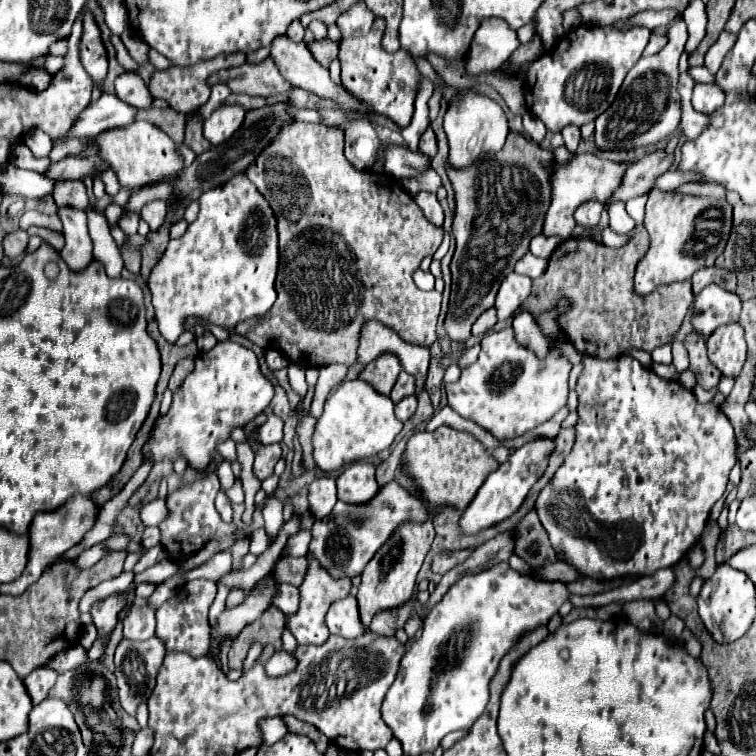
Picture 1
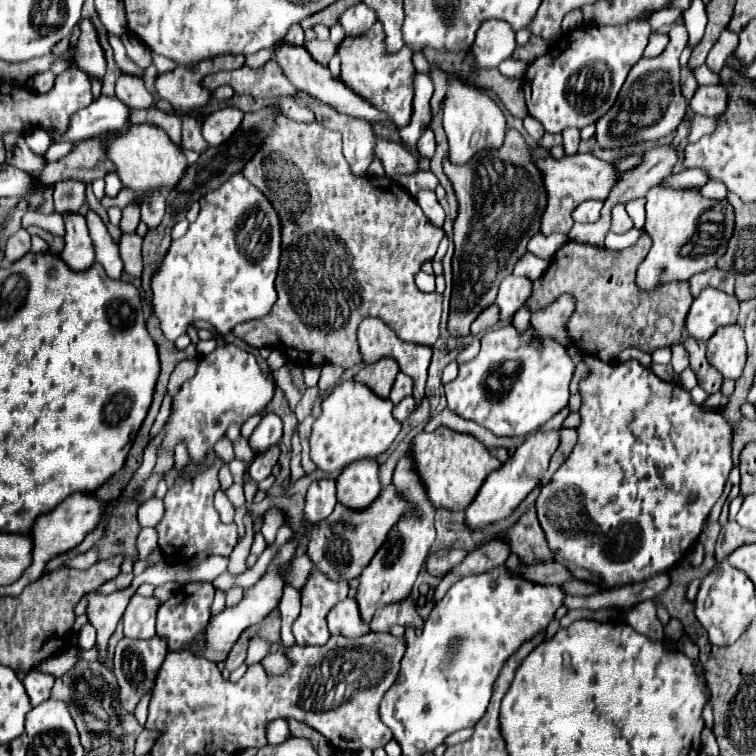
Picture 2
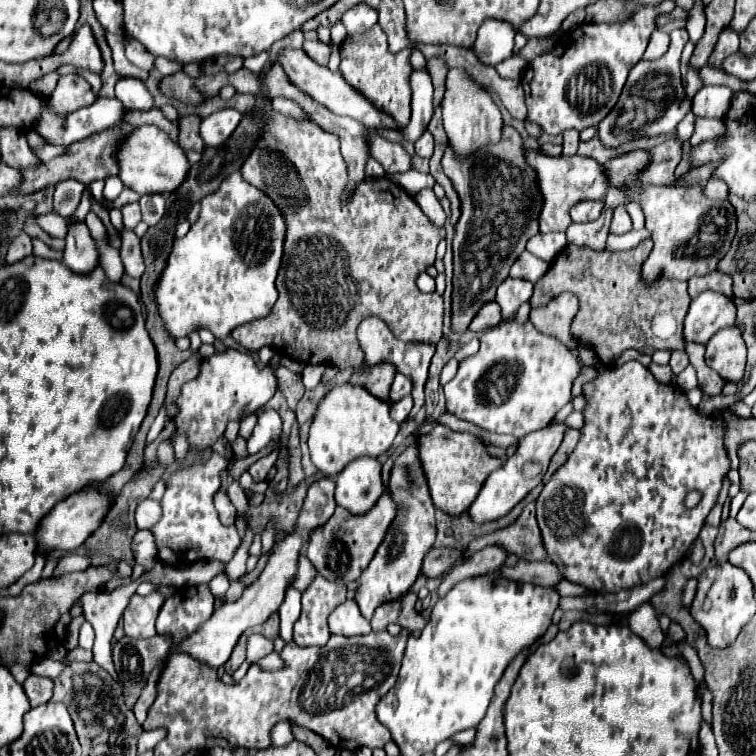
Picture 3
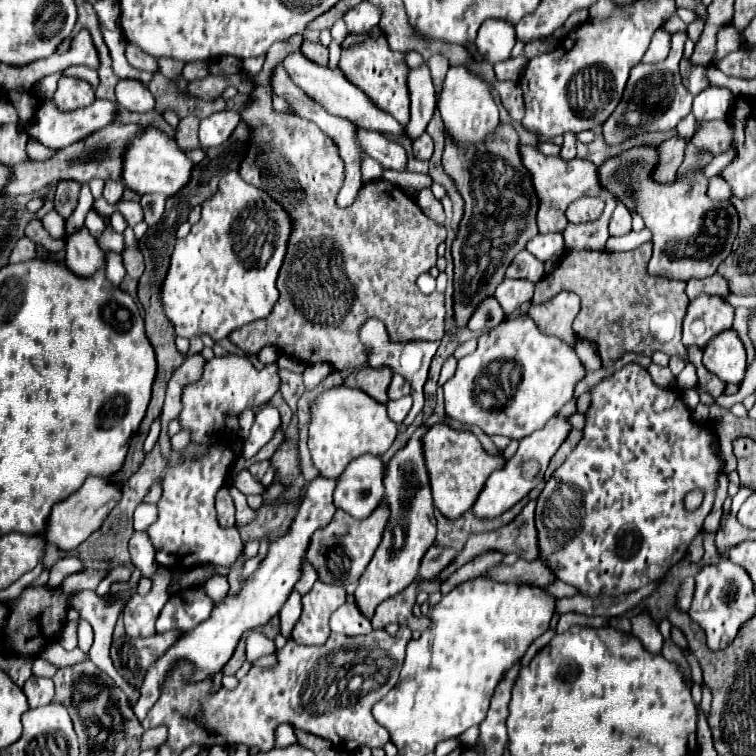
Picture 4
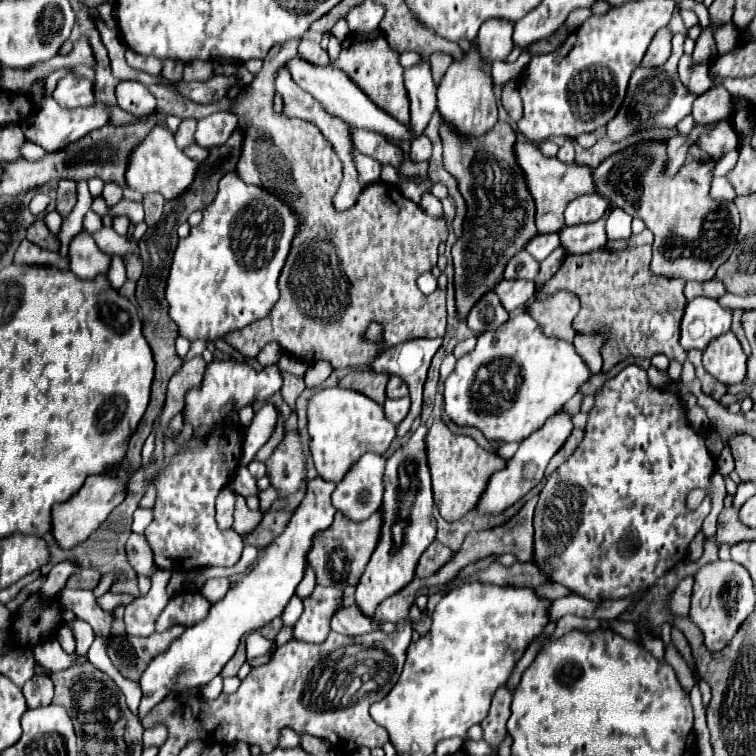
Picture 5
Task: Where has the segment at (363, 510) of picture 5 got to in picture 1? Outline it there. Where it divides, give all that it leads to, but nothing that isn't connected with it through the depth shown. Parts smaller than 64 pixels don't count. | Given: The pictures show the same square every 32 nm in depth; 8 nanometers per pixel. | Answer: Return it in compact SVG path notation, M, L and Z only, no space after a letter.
M366 462L350 464L338 478L338 498L350 504L360 504L360 500L370 500L378 492L374 478L374 466Z

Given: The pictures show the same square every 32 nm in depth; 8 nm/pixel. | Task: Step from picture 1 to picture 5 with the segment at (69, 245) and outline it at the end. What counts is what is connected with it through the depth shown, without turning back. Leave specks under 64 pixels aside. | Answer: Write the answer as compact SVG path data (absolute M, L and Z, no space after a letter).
M82 230L70 242L68 264L70 264L70 270L76 276L80 276L84 280L90 280L92 276L96 276L96 272L106 272L108 270L110 256L104 254L96 246L94 238L86 230Z

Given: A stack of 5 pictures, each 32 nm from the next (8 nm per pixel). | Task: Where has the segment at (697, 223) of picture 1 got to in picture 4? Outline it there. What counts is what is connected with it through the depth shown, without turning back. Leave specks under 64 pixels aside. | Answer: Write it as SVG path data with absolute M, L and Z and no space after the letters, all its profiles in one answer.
M632 148L600 166L600 178L606 190L632 192L634 204L642 214L646 228L652 232L654 252L646 266L648 276L664 276L674 280L704 278L716 272L718 264L732 250L738 232L736 210L714 210L714 202L706 196L708 182L698 170L678 176L672 184L660 186L648 180L648 172L656 162L654 148Z

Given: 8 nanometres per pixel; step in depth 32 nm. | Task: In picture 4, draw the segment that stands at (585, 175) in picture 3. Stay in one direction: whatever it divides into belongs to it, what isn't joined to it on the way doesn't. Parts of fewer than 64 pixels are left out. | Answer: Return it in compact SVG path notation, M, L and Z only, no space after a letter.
M520 146L520 154L524 160L524 166L532 172L532 180L534 180L536 192L540 196L538 228L544 234L546 232L564 232L564 228L568 226L566 208L574 200L584 198L584 196L602 196L602 192L604 192L604 186L600 184L600 176L598 176L598 166L590 160L582 160L582 158L564 160L560 156L550 158L532 146Z

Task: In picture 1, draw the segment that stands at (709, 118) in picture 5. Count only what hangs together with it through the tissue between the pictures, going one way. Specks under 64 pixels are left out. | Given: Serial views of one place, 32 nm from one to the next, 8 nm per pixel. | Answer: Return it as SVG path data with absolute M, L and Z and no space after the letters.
M696 82L694 92L692 92L692 106L698 112L708 114L710 108L718 108L722 102L724 102L724 92L716 84Z

